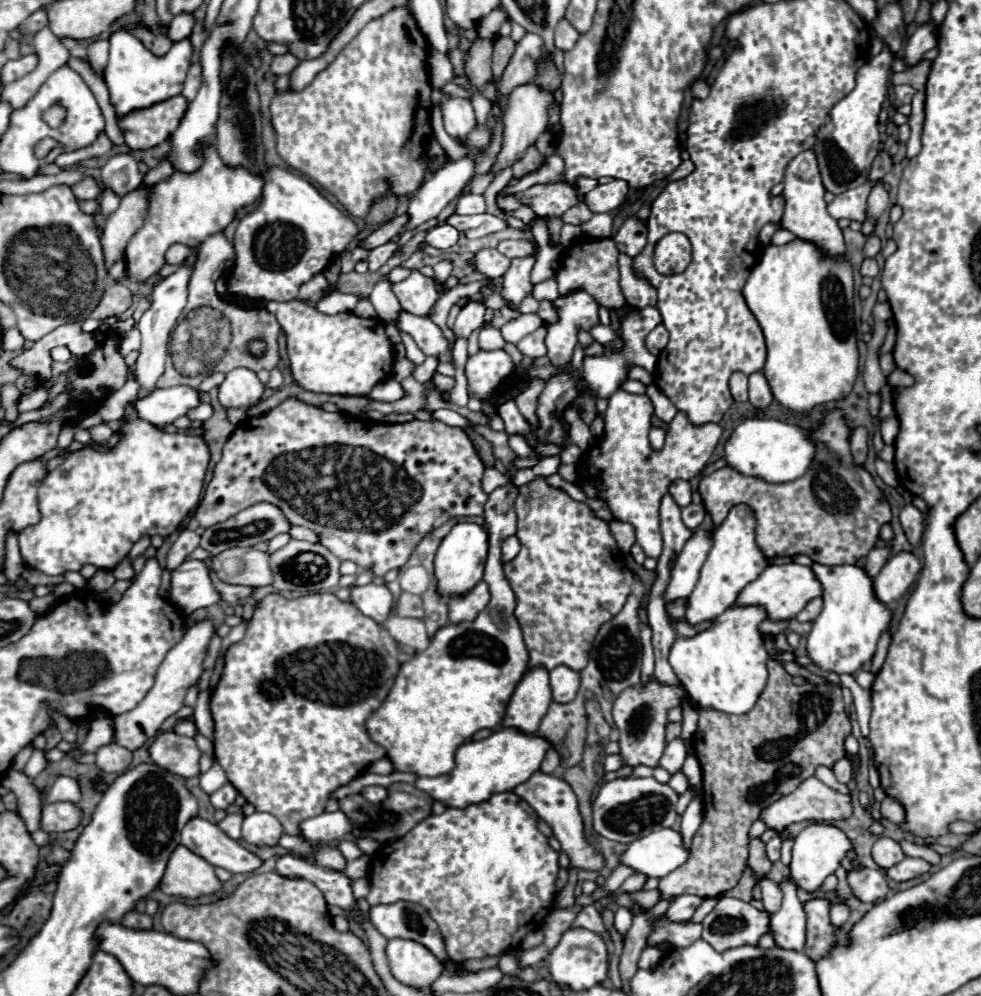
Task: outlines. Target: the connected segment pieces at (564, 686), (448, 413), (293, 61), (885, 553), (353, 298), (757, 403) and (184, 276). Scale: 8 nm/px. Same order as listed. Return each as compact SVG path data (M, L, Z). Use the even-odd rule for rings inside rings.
M558 666L550 672L550 688L552 688L552 702L572 702L576 698L580 686L578 672L570 670L568 666Z
M441 408L432 412L434 420L441 421L448 426L464 429L470 427L471 423L460 414L448 408Z
M284 54L284 56L276 56L272 60L272 66L270 66L270 74L272 76L282 76L282 74L290 74L298 64L298 58L294 54Z
M884 546L884 548L874 548L868 556L866 556L866 560L864 560L864 570L868 572L868 576L876 576L878 572L880 572L880 568L884 566L884 562L888 560L888 556L890 556L890 548L888 546Z
M332 292L328 296L324 296L316 308L324 314L338 314L338 312L352 312L356 308L356 304L366 298L366 296L360 296L360 294L342 294L342 292Z
M762 372L750 374L750 404L754 408L768 408L772 402L772 392L766 382L766 376Z
M180 268L178 272L170 274L168 278L160 280L154 290L152 290L152 306L142 314L142 318L136 322L136 328L142 334L142 346L140 346L140 356L136 360L136 370L134 378L140 386L136 400L150 396L156 390L156 382L164 372L164 362L168 356L168 336L176 326L176 320L180 318L184 306L186 306L186 296L188 296L188 280L190 280L192 268Z

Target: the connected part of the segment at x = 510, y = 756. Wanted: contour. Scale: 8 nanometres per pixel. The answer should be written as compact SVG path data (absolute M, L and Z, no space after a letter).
M500 728L492 736L480 742L466 742L456 750L456 766L450 774L436 778L418 778L416 788L430 794L432 800L442 802L446 808L468 808L472 804L486 802L492 794L508 792L518 784L526 782L542 764L548 740L536 734L522 734L514 728Z

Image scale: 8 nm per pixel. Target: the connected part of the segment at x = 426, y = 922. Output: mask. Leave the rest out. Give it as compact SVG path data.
M404 900L394 904L378 904L370 908L370 920L384 938L416 940L418 944L424 944L442 962L444 968L452 964L438 924L418 904Z

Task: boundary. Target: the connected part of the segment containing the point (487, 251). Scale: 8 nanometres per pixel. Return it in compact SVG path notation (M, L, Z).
M482 248L474 254L470 264L486 278L500 278L510 266L510 258L502 256L496 248Z

